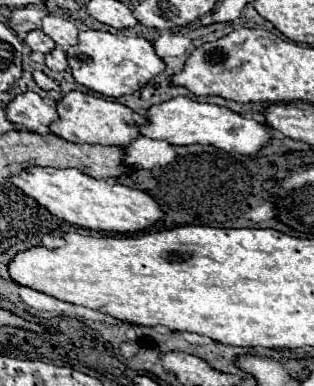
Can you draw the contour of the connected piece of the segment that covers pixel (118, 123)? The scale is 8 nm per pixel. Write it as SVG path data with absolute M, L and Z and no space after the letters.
M70 91L64 95L58 105L58 115L60 121L52 123L50 129L54 135L72 141L72 143L90 143L90 145L116 145L116 147L126 147L130 141L140 137L140 125L146 125L146 119L134 113L130 107L110 101L110 99L100 99L90 93L80 93L80 91Z

